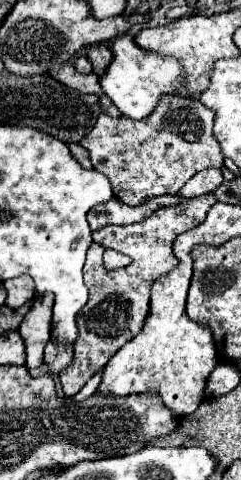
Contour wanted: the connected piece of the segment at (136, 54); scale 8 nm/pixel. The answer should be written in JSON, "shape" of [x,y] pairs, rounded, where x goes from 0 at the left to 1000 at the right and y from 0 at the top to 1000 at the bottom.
{"shape":[[[494,73],[461,90],[461,110],[469,123],[452,140],[436,144],[427,160],[411,165],[427,194],[469,210],[469,219],[544,248],[602,248],[618,244],[668,202],[685,198],[726,198],[726,202],[768,202],[768,206],[817,206],[809,194],[776,181],[768,152],[751,140],[751,127],[734,127],[718,115],[685,110],[643,110],[643,106],[602,106],[585,102],[544,73]]]}

